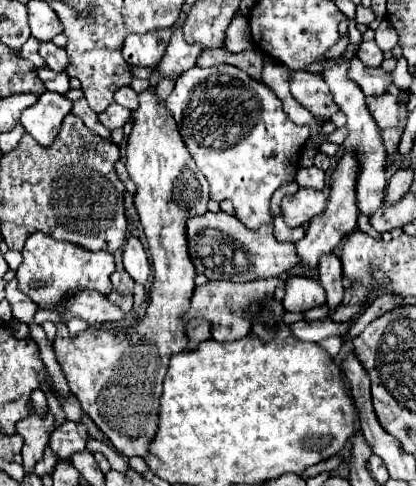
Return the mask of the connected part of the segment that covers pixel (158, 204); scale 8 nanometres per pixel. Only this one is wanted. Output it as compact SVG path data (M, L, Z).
M155 89L139 93L139 109L133 111L133 119L133 131L125 149L127 171L137 185L135 207L153 261L153 283L143 321L139 321L137 327L133 323L125 329L125 335L112 335L112 324L107 323L107 329L87 327L73 337L61 317L49 311L45 311L43 317L57 327L53 347L71 393L81 401L83 411L105 437L109 437L113 447L127 459L147 455L147 447L153 441L159 423L161 383L169 359L173 353L187 349L183 331L185 321L181 315L189 309L197 273L189 257L185 223L195 215L205 215L209 201L207 179L197 169L193 157L189 157L173 117L169 117L165 103L157 101Z

